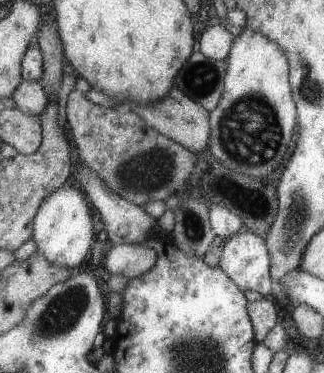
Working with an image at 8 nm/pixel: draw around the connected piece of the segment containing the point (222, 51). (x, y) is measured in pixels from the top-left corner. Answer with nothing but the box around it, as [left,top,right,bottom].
[196,24,235,61]

